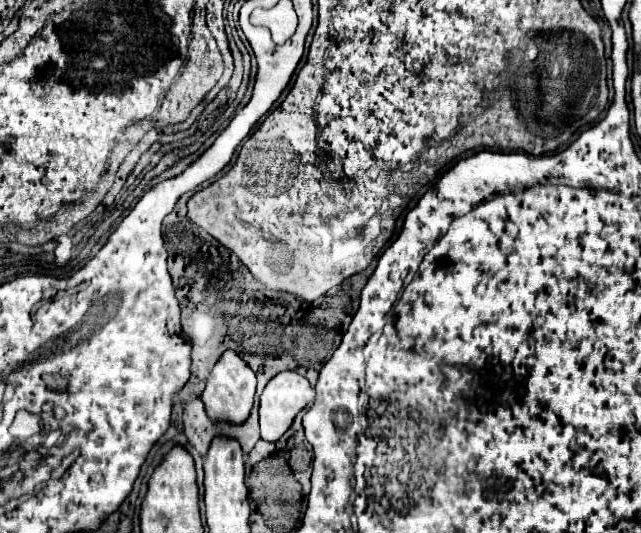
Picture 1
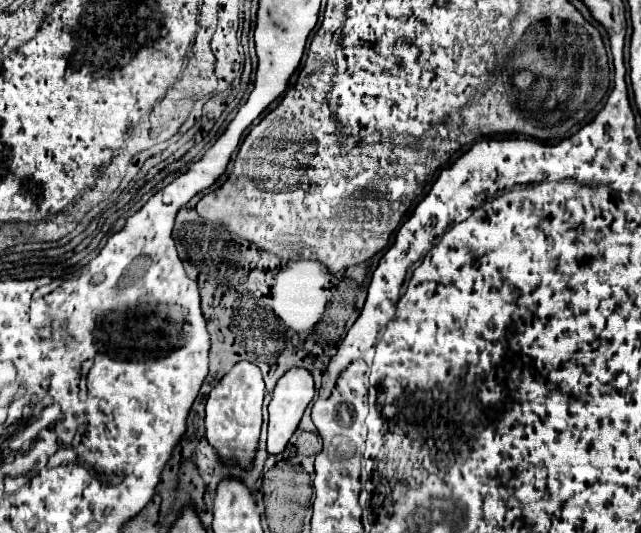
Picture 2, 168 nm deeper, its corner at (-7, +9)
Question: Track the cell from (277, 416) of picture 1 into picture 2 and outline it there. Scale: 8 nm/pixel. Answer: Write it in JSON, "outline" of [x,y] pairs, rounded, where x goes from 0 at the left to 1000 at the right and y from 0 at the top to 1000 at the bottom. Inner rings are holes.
{"outline":[[[451,692],[432,715],[420,756],[420,854],[435,854],[445,846],[488,741],[488,707],[479,692]]]}

